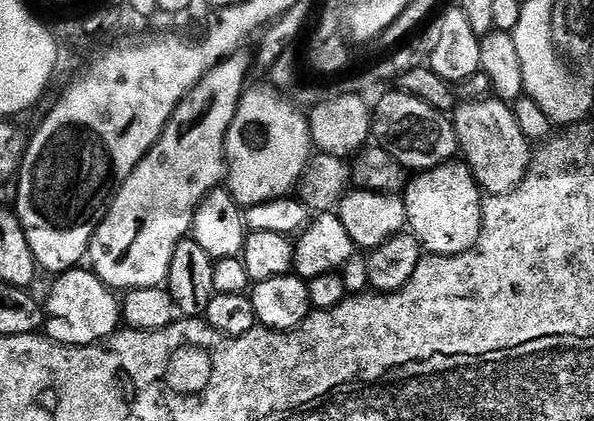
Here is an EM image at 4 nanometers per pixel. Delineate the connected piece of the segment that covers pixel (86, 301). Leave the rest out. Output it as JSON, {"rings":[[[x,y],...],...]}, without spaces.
{"rings":[[[92,269],[68,270],[66,274],[56,275],[54,282],[57,283],[50,288],[49,299],[44,299],[43,302],[44,337],[64,346],[95,346],[104,343],[112,334],[117,333],[123,318],[118,295],[106,286]]]}

